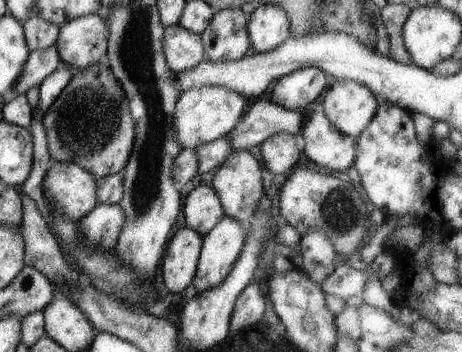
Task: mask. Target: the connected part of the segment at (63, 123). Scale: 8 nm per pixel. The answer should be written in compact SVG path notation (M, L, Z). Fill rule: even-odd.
M105 61L74 74L46 114L41 116L52 161L76 164L94 178L123 170L134 140L128 99Z

